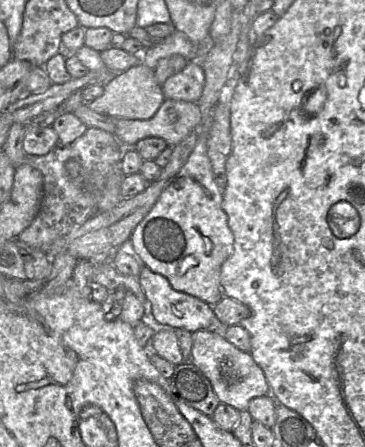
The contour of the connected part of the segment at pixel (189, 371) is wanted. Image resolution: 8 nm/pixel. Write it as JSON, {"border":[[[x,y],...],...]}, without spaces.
{"border":[[[184,359],[177,364],[167,380],[172,392],[181,401],[208,416],[220,403],[210,380],[191,359]]]}

